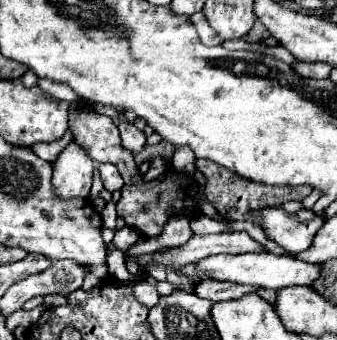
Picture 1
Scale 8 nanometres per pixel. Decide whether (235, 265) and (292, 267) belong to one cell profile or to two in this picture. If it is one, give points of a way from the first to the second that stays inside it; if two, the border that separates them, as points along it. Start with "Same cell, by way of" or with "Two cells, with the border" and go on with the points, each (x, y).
Same cell, by way of (250, 274)

